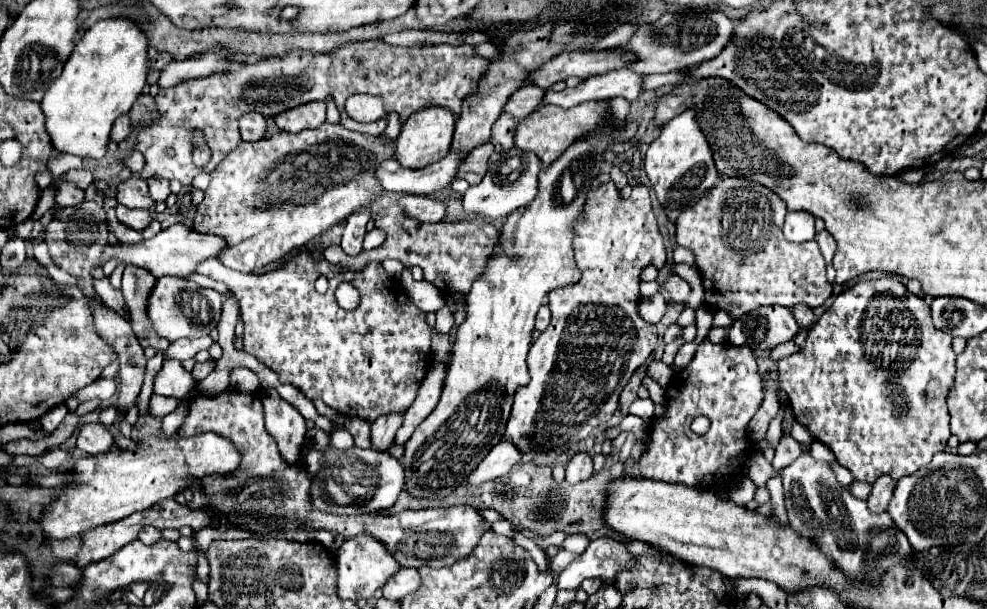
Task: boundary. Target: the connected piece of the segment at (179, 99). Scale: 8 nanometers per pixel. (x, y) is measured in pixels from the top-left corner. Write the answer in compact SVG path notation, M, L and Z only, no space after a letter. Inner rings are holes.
M369 40L369 42L343 44L335 52L323 52L323 54L315 54L315 52L309 52L309 50L291 50L283 56L261 58L255 64L237 66L231 72L221 72L221 74L213 74L213 76L207 76L207 78L187 80L187 82L181 82L179 86L173 86L173 88L161 88L159 94L155 96L155 110L159 112L159 116L151 124L147 124L147 128L143 128L137 134L137 144L135 144L135 150L139 150L145 156L145 168L143 168L141 174L133 172L131 176L143 178L143 180L147 180L151 176L163 176L167 180L179 180L183 186L189 186L191 180L197 174L213 172L217 168L217 164L231 150L235 150L235 146L241 142L239 122L237 120L243 112L259 112L263 116L277 116L283 110L295 108L299 104L307 104L307 102L313 102L313 100L327 102L327 98L333 98L337 110L341 112L341 124L349 130L355 130L355 132L361 132L361 134L371 134L371 136L383 134L383 130L387 126L387 116L383 116L383 118L379 118L371 124L355 122L345 112L345 100L353 94L377 94L377 96L381 96L385 100L385 112L387 114L391 114L391 112L399 114L401 124L411 114L415 114L423 108L431 108L431 106L449 108L455 116L459 116L463 100L469 94L475 94L479 90L479 80L483 78L487 68L489 68L489 60L483 58L483 56L473 54L473 46L469 46L469 44L459 44L459 46L437 44L437 46L403 48L403 46L389 46L381 40ZM195 130L203 132L205 144L213 152L211 162L207 166L203 166L201 170L191 164L191 152L193 152L193 146L195 146L193 144L193 132ZM167 146L171 146L175 150L175 156L165 156Z

